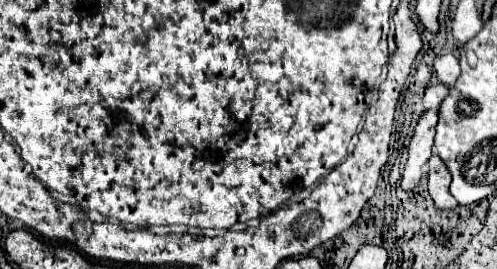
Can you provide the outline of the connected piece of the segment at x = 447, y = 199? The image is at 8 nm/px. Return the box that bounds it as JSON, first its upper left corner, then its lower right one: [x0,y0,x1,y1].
[429,153,457,209]

